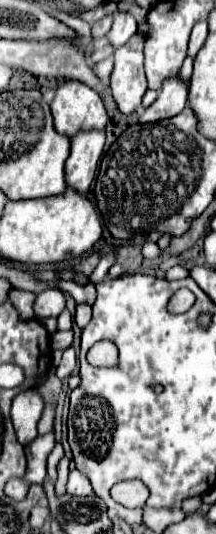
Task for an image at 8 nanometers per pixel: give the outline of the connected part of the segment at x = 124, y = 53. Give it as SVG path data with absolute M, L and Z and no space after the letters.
M134 34L124 46L114 52L114 70L110 76L110 90L122 114L132 114L146 92L144 76L144 36Z

